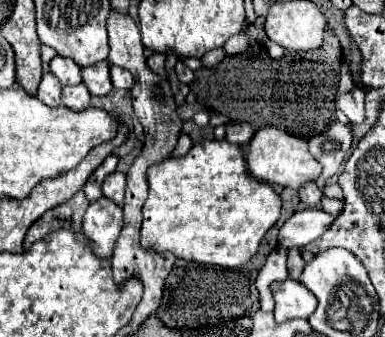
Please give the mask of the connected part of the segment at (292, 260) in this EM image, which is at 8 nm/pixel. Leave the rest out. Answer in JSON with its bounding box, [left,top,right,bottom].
[287,247,305,281]

